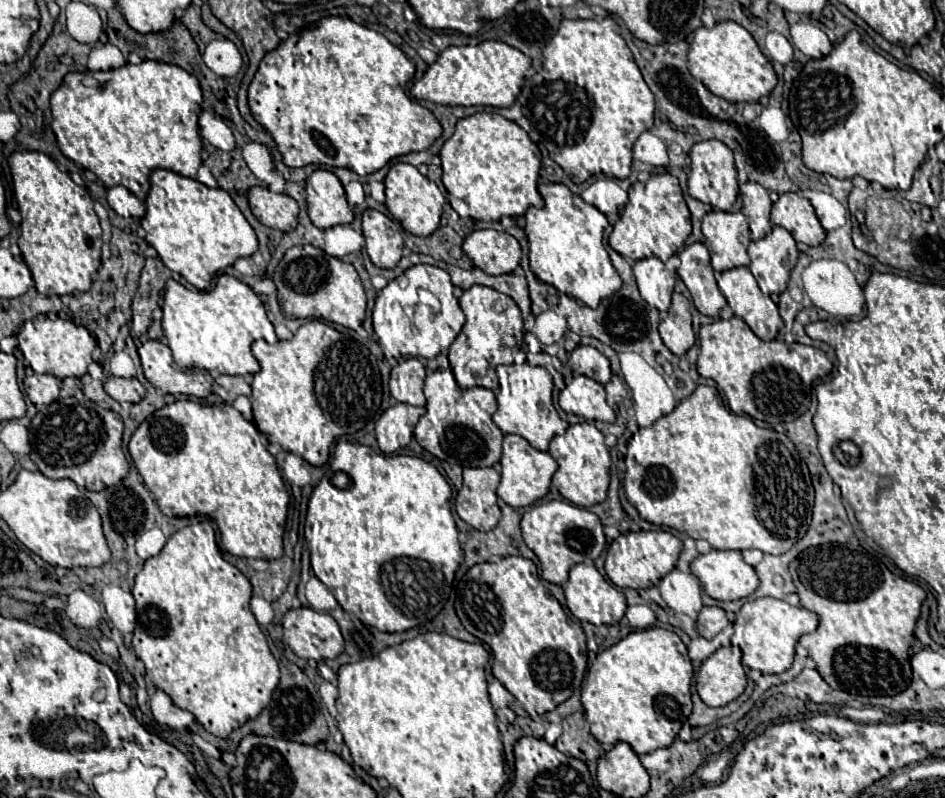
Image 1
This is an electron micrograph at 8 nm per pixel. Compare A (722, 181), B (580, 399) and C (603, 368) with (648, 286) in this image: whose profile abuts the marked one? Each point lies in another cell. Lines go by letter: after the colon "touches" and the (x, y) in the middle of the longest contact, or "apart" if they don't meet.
A: apart
B: apart
C: apart

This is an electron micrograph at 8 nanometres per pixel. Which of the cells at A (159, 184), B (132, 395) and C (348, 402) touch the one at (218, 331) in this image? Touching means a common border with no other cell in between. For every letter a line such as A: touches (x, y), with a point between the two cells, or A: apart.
A: touches (211, 286)
B: apart
C: touches (253, 354)

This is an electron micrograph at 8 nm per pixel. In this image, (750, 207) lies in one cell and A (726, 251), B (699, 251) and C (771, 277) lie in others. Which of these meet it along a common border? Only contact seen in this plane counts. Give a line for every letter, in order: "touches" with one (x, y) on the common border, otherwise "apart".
A: touches (747, 222)
B: apart
C: touches (764, 235)

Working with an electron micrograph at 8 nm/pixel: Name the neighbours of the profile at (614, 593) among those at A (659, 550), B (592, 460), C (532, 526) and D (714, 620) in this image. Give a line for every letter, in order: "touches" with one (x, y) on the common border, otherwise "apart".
A: touches (615, 585)
B: apart
C: touches (571, 568)
D: apart

